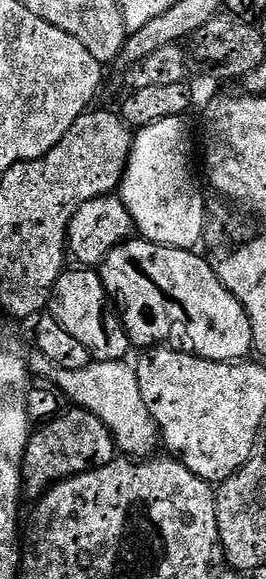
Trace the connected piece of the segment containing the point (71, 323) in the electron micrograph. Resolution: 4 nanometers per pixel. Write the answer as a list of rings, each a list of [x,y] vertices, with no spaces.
[[[94,268],[63,269],[54,286],[52,295],[52,313],[68,328],[68,333],[84,348],[88,348],[91,359],[95,362],[121,362],[132,350],[130,338],[122,326],[122,319],[112,309],[112,303],[106,297],[101,273]]]

